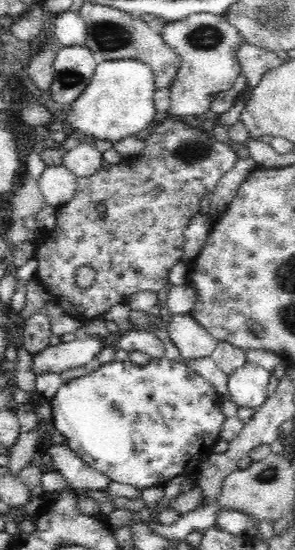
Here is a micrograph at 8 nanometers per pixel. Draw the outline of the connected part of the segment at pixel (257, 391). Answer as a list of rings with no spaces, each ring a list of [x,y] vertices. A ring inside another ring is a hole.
[[[246,362],[228,376],[228,393],[238,407],[256,411],[268,398],[268,379],[272,373],[264,367]]]

